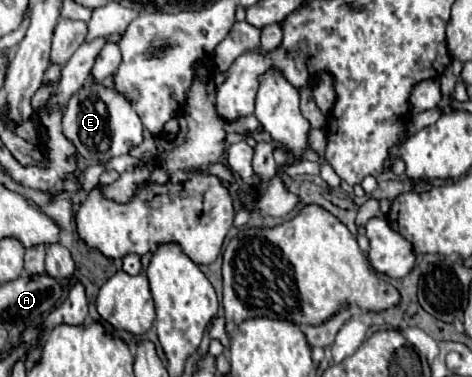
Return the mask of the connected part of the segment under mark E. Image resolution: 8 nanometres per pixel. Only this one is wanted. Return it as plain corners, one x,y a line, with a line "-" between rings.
87,84
77,90
65,106
63,134
75,142
79,156
87,162
107,162
113,156
127,154
133,146
143,142
143,124
127,98
115,88
103,84

